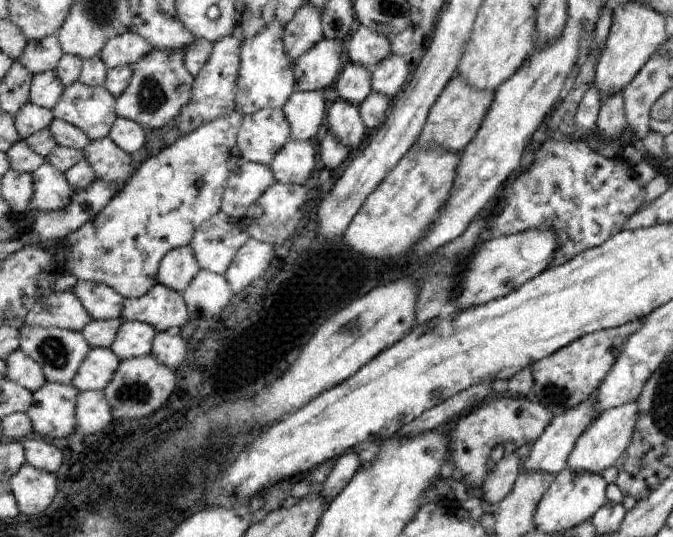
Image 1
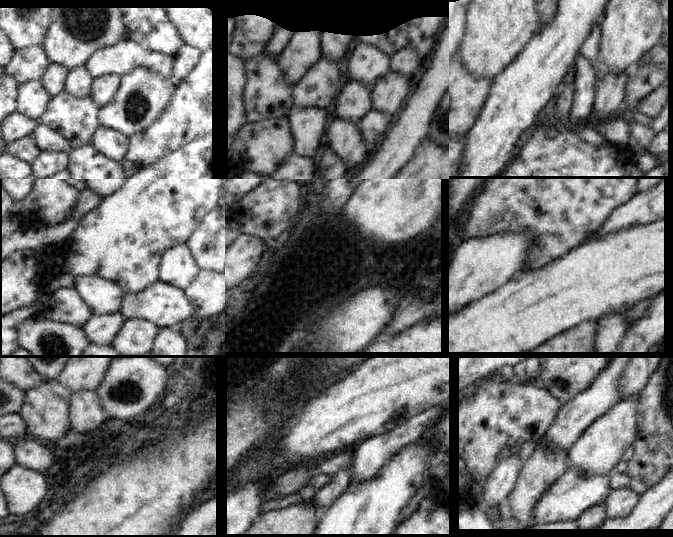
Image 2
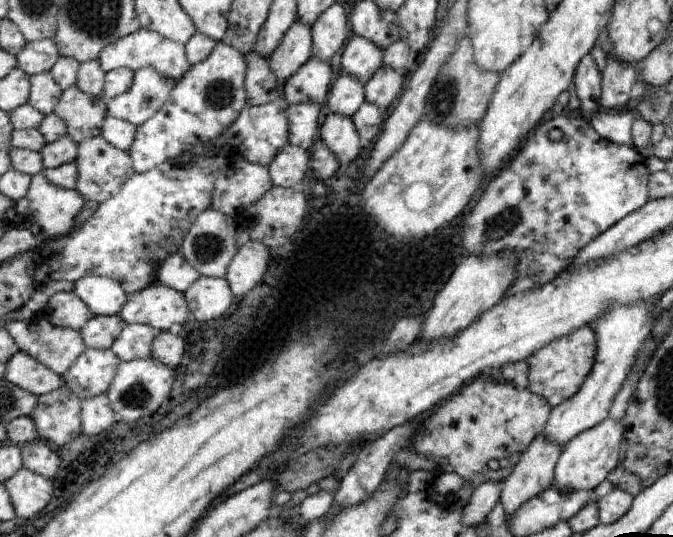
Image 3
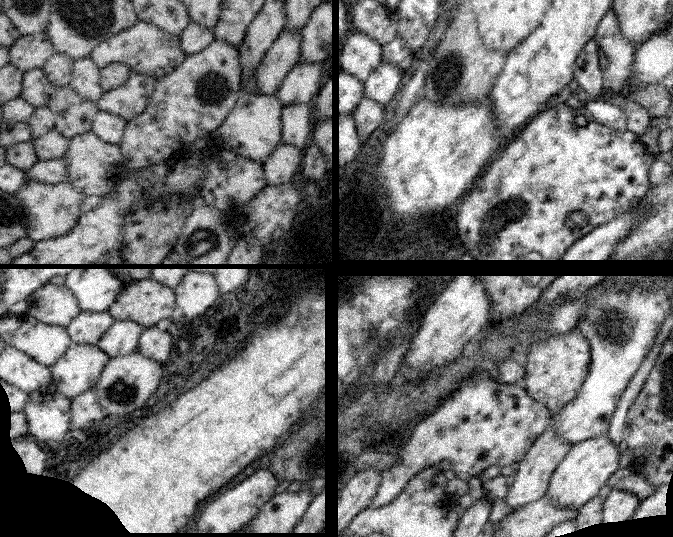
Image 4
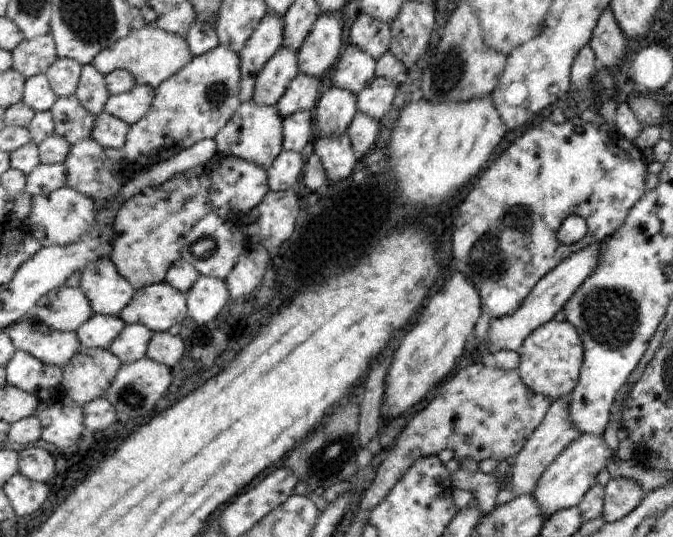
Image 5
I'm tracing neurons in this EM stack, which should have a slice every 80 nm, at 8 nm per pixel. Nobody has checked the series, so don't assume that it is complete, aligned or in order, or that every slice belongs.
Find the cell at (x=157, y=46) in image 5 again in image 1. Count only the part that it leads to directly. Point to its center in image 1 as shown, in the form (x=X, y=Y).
(x=127, y=50)

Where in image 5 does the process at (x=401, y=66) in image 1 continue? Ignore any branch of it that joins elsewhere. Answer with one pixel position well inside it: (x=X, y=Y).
(x=377, y=100)

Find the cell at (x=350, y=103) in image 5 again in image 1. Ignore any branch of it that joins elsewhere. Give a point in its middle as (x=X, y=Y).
(x=355, y=85)

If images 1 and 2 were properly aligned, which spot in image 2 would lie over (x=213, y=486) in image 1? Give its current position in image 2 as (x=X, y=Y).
(x=205, y=484)

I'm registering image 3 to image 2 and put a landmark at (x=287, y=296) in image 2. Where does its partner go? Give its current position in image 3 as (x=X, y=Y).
(x=295, y=302)

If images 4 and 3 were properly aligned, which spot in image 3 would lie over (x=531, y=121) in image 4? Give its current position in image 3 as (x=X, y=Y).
(x=529, y=130)

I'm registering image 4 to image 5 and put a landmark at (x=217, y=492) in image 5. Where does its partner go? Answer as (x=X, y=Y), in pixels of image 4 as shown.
(x=205, y=488)

